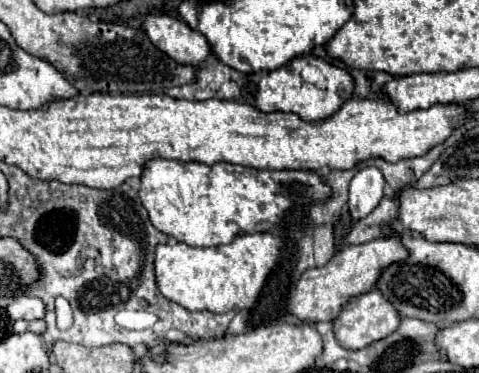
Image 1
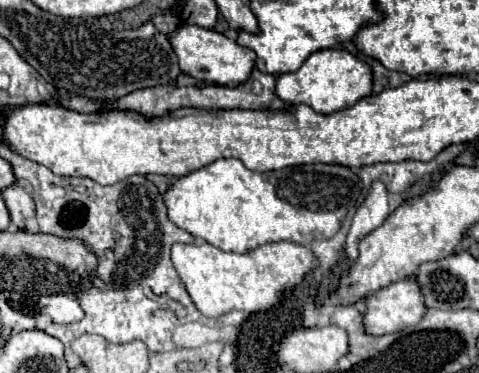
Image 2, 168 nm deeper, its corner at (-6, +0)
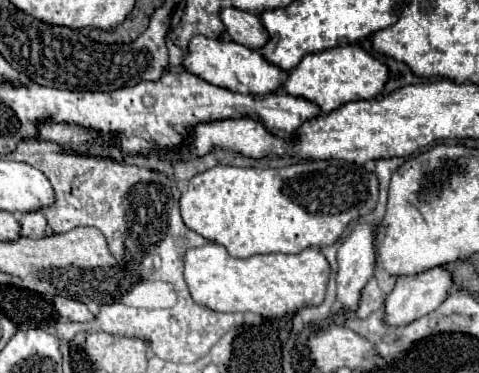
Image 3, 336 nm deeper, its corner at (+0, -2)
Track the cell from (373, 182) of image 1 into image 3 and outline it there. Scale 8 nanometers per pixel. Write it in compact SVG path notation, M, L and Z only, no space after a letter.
M360 222L338 248L338 300L344 310L356 310L360 290L374 276L374 226Z

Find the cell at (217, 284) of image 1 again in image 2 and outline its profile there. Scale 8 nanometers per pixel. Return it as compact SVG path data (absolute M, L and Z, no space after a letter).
M208 242L174 244L172 262L182 278L192 302L204 316L222 316L232 310L264 312L282 302L284 292L304 282L306 274L318 268L314 252L306 246L292 242L264 244L258 250L246 254L224 252Z

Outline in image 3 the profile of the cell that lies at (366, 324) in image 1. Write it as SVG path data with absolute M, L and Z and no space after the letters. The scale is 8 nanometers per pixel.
M432 268L422 274L414 274L414 276L400 276L394 284L394 290L386 294L384 322L388 326L406 326L406 324L426 316L428 312L432 312L440 306L440 302L448 296L450 286L452 286L452 278L444 268Z

